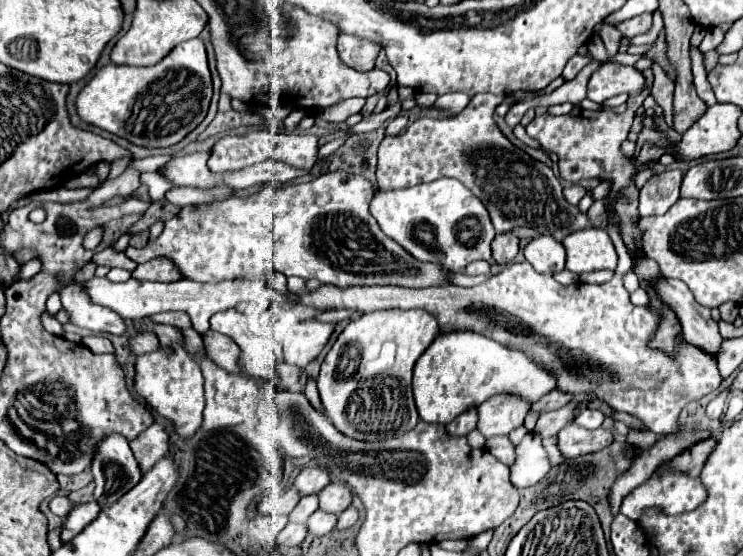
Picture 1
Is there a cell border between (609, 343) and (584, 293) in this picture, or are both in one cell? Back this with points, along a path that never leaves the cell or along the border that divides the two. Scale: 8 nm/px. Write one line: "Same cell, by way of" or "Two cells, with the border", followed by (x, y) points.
Same cell, by way of (614, 342), (600, 322), (598, 296)

